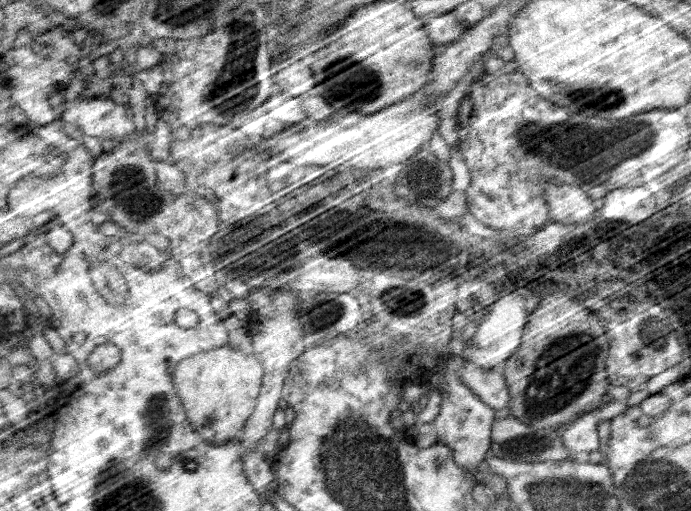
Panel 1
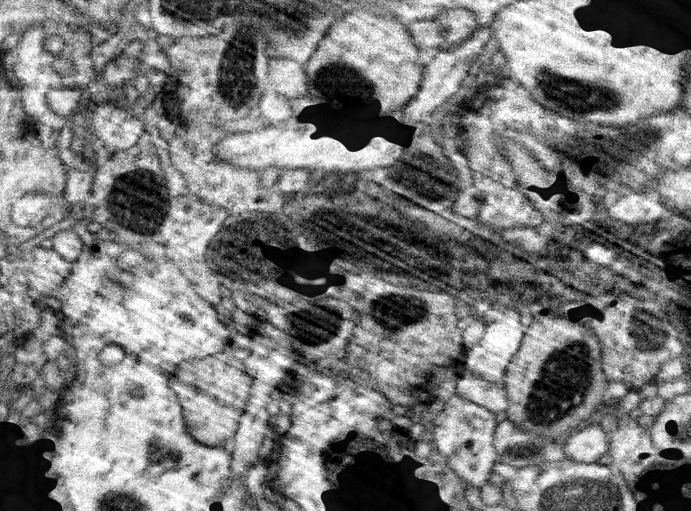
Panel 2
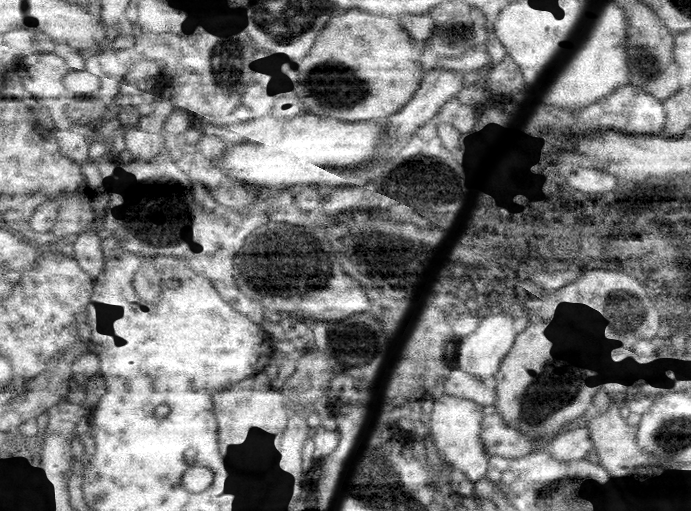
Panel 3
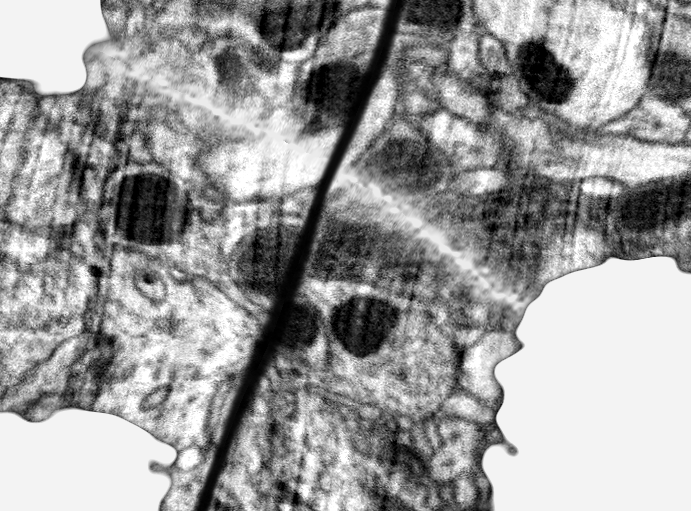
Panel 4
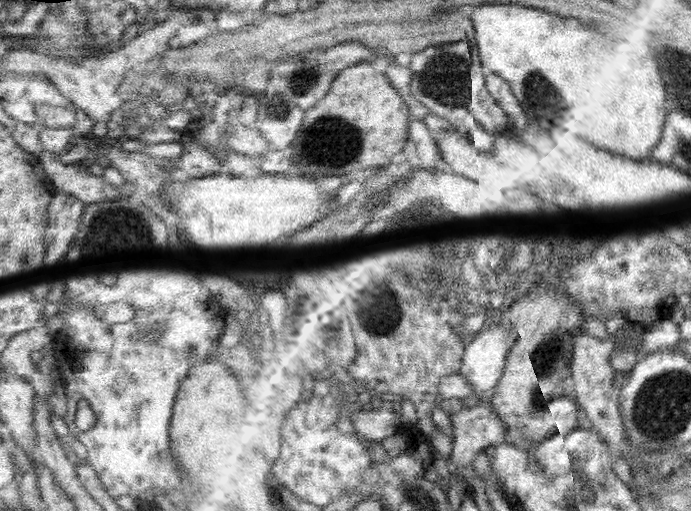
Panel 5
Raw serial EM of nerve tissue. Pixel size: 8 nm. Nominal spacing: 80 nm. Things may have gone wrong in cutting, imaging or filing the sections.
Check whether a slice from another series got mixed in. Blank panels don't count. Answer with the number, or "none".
none

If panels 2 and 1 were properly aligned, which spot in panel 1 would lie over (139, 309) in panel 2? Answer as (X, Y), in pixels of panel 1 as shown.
(134, 309)

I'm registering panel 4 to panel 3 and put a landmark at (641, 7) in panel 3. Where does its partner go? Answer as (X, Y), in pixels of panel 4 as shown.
(676, 24)

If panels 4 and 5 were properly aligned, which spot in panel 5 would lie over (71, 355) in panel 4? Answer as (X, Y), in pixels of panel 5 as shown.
(26, 346)

